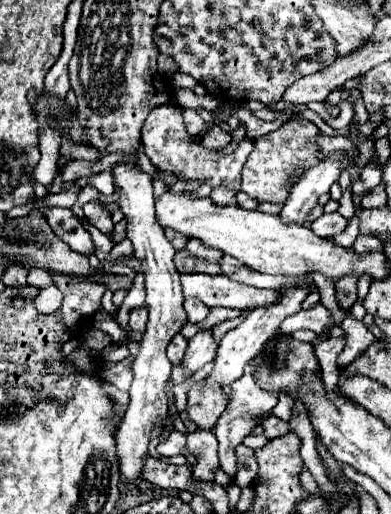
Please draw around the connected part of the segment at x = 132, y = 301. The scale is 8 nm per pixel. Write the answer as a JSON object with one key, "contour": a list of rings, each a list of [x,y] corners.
{"contour":[[[137,273],[134,277],[132,288],[125,297],[116,319],[122,327],[128,328],[128,333],[132,332],[128,323],[129,312],[133,306],[145,305],[145,297],[146,291],[144,275],[142,273]]]}

